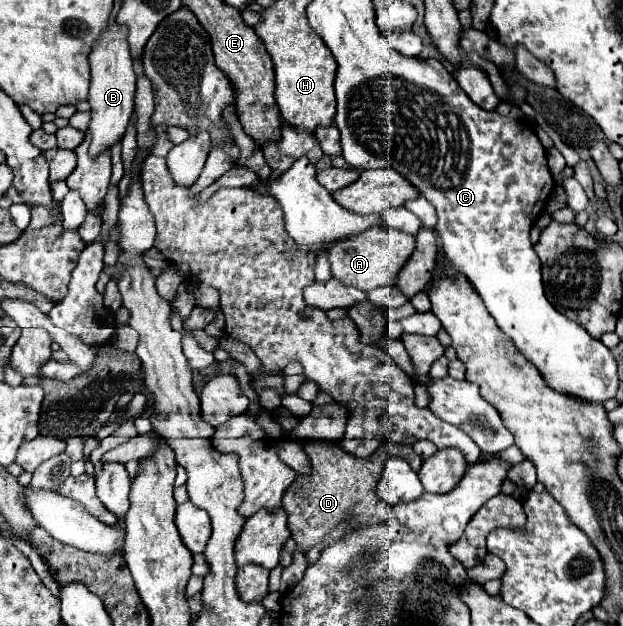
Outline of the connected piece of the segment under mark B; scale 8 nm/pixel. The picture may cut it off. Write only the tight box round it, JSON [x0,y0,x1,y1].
[89,22,135,158]

